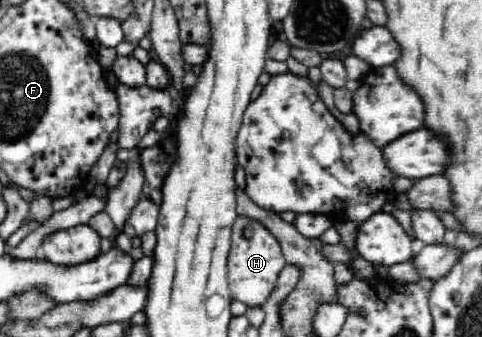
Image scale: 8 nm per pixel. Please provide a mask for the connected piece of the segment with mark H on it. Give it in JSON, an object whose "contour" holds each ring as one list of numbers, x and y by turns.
{"contour":[[237,216,232,227,231,247,226,267,232,299,250,307,262,306,273,293,279,271,286,266,278,239,257,220]]}

